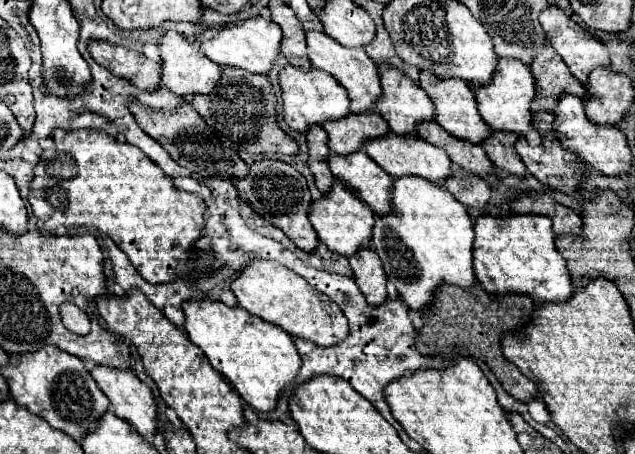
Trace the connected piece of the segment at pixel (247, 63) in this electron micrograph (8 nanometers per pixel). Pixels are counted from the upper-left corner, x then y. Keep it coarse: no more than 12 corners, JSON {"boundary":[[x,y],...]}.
{"boundary":[[263,17],[213,27],[201,51],[219,65],[267,75],[281,29]]}

